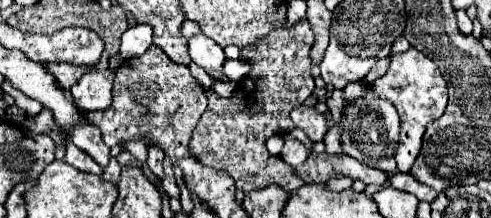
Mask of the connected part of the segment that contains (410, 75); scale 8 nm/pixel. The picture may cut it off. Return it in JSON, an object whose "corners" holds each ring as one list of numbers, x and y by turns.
{"corners":[[413,46,403,54,391,54,389,56,389,70,385,76,377,78,371,84,371,92,375,96,381,96,389,100,401,118,401,134,399,134,399,148,395,152,397,170,409,172,419,150,421,150,421,138,425,134,425,126,433,120,437,120,447,106,447,82,441,76,437,64,415,50]]}

